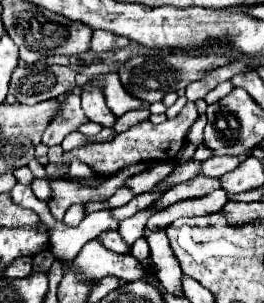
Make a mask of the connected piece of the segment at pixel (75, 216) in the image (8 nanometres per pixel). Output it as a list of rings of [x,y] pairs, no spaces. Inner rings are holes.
[[[73,204],[73,206],[71,206],[67,212],[65,212],[65,218],[63,218],[63,222],[77,224],[77,222],[81,222],[81,218],[85,216],[83,212],[85,212],[85,206],[83,206],[83,204]]]

